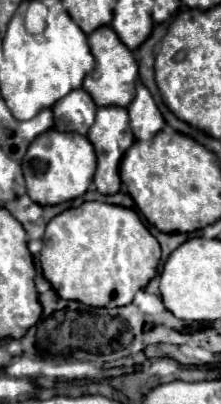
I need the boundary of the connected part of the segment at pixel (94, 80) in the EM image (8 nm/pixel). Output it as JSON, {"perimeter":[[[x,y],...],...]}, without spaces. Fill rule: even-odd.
{"perimeter":[[[98,27],[98,31],[92,31],[88,35],[88,45],[90,51],[96,59],[96,67],[92,71],[92,75],[86,75],[84,79],[84,89],[90,91],[90,97],[94,99],[94,103],[98,107],[104,105],[118,105],[118,107],[128,107],[128,103],[134,99],[134,83],[138,79],[138,63],[132,55],[132,51],[118,39],[118,35],[114,35],[112,27]]]}

